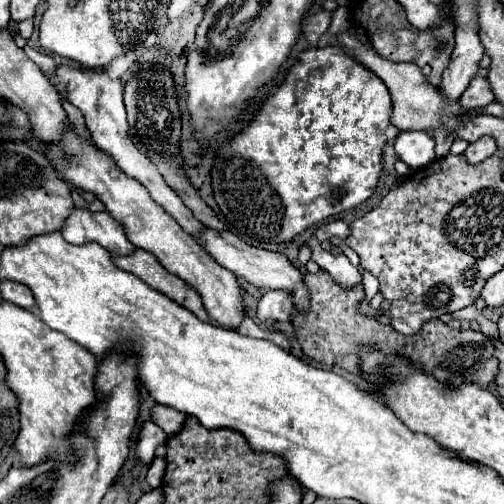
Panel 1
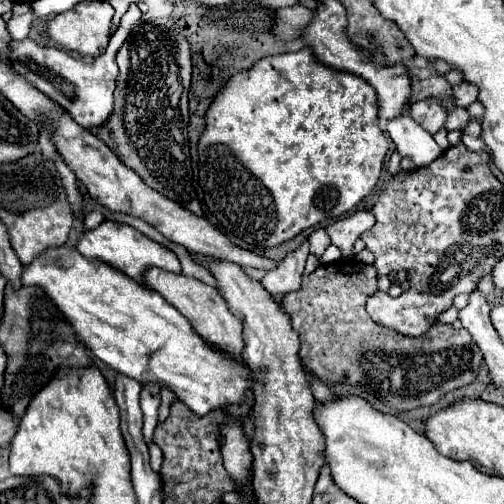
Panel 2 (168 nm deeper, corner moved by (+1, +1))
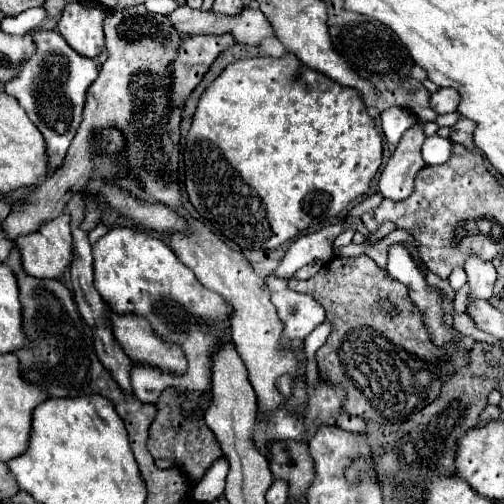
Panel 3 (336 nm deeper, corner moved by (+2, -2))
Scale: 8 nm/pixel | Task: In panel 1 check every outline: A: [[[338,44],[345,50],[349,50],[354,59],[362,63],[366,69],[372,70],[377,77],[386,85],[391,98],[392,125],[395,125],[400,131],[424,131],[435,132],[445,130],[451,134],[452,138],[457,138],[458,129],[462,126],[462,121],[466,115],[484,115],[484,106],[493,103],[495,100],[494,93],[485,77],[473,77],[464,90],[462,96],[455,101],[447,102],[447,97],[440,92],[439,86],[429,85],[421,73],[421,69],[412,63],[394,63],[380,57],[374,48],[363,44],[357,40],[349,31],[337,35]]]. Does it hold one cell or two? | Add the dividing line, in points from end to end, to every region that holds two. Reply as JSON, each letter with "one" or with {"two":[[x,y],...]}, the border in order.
{"A":{"two":[[459,99],[465,107],[472,109],[475,107],[482,108]]}}

